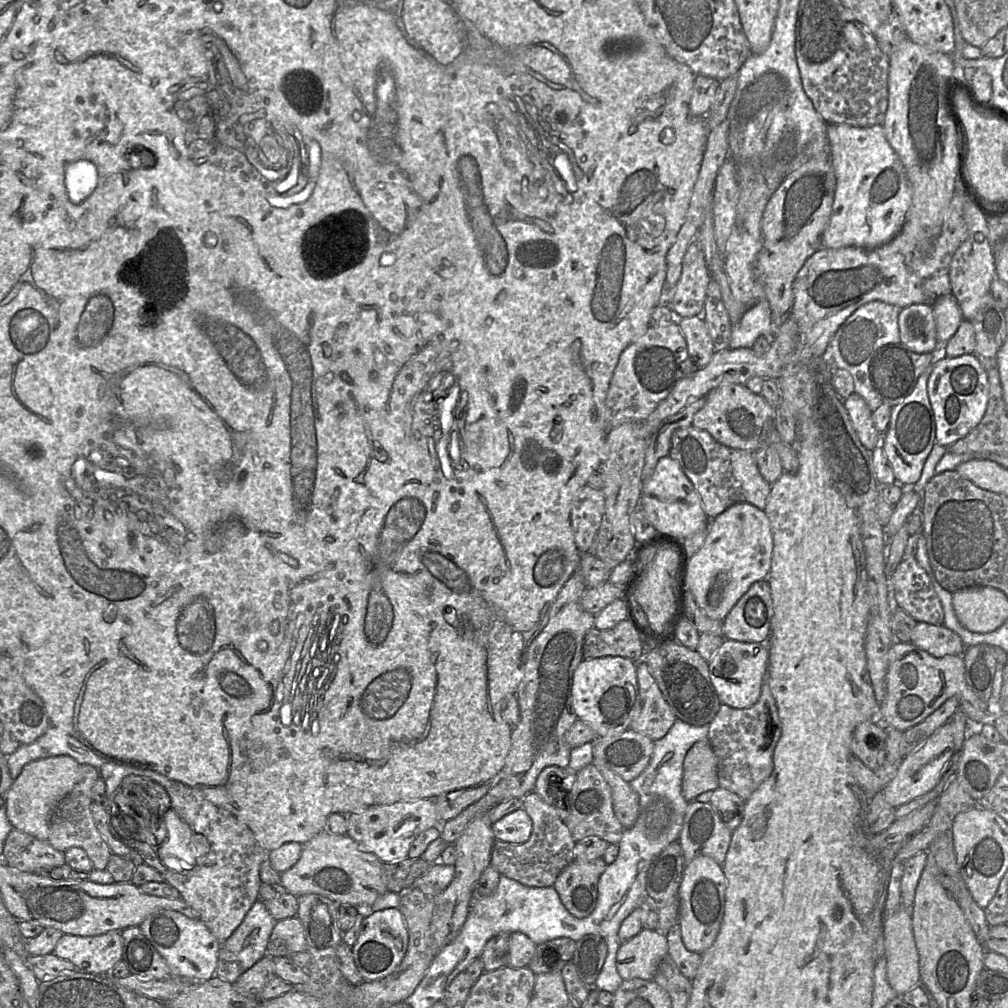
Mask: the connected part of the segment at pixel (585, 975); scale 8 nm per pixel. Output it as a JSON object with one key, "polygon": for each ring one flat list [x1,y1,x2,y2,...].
{"polygon":[[588,934,576,941,572,963,582,982,589,988,595,981,607,956,606,941,599,934]]}

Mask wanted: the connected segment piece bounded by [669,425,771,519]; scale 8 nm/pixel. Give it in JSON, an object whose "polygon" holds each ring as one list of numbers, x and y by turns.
{"polygon":[[692,425,674,430,669,456,679,463,693,484,709,519,714,519,740,502,750,503,760,510,765,509,771,485,761,476,753,453,726,447,715,441,706,430]]}

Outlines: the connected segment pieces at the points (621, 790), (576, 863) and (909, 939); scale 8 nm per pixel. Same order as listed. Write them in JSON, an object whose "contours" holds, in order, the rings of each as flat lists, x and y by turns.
{"contours":[[[598,767,612,791,613,811,624,829,633,827,639,816,639,796,630,783,606,767]],[[602,858,588,862,575,859,557,877,554,888,571,915,582,919,594,911,598,881,607,866]],[[901,906,883,920,886,975,891,988,902,996,920,984,919,954,916,947,912,908]]]}

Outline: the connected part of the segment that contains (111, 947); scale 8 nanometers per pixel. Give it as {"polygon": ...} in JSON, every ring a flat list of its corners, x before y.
{"polygon":[[112,930,96,936,63,934,53,953,72,962,80,972,105,974,122,960,121,931]]}

